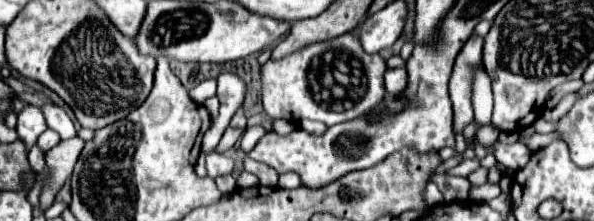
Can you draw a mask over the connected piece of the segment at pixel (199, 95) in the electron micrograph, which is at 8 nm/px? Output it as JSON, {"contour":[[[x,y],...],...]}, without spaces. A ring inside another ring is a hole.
{"contour":[[[214,78],[204,80],[204,82],[200,82],[196,88],[190,90],[190,98],[192,98],[194,102],[198,102],[198,104],[204,104],[204,100],[210,98],[210,96],[214,96],[214,94],[216,94],[216,80],[214,80]]]}

